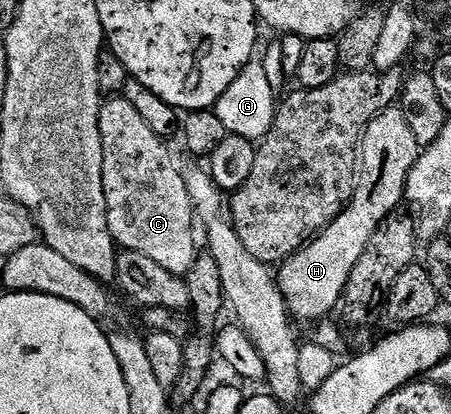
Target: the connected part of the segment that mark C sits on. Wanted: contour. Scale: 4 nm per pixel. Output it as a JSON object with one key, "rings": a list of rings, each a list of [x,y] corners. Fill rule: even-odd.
{"rings":[[[122,97],[108,98],[100,106],[99,128],[109,233],[122,250],[142,253],[169,269],[169,273],[186,277],[197,254],[197,212],[189,201],[183,171],[175,164],[168,144],[145,125],[137,109]]]}

